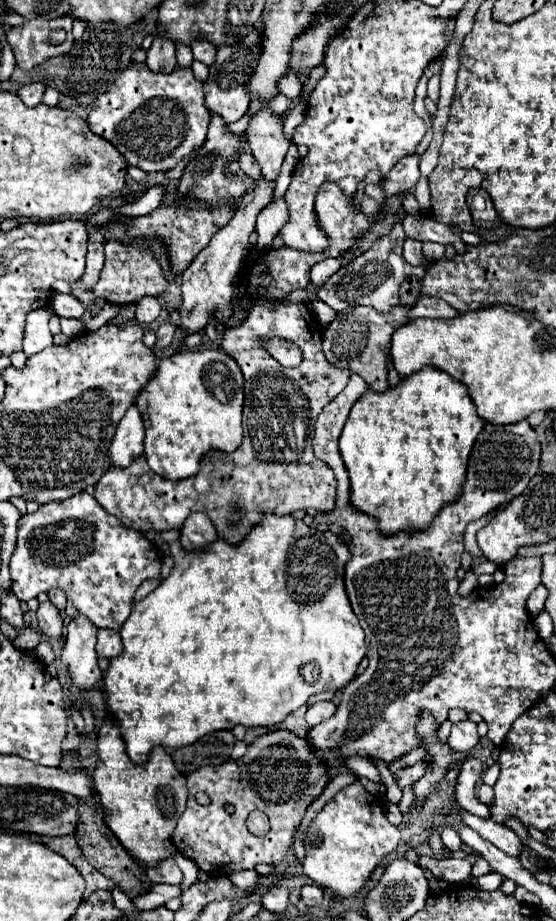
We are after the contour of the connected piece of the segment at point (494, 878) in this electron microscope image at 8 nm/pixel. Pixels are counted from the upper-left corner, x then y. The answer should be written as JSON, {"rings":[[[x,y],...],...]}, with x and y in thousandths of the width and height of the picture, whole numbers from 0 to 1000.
{"rings":[[[879,947],[879,949],[858,953],[858,962],[865,966],[890,966],[890,964],[901,962],[901,958],[905,958],[905,951],[894,949],[894,947]]]}

